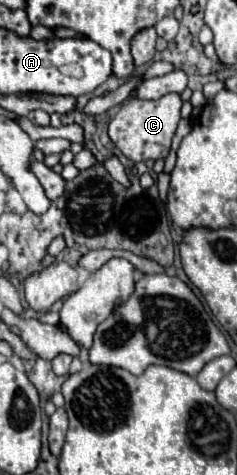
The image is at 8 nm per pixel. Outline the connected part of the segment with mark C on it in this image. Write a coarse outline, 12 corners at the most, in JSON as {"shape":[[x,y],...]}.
{"shape":[[176,93],[130,97],[108,135],[134,163],[164,159],[180,121]]}

